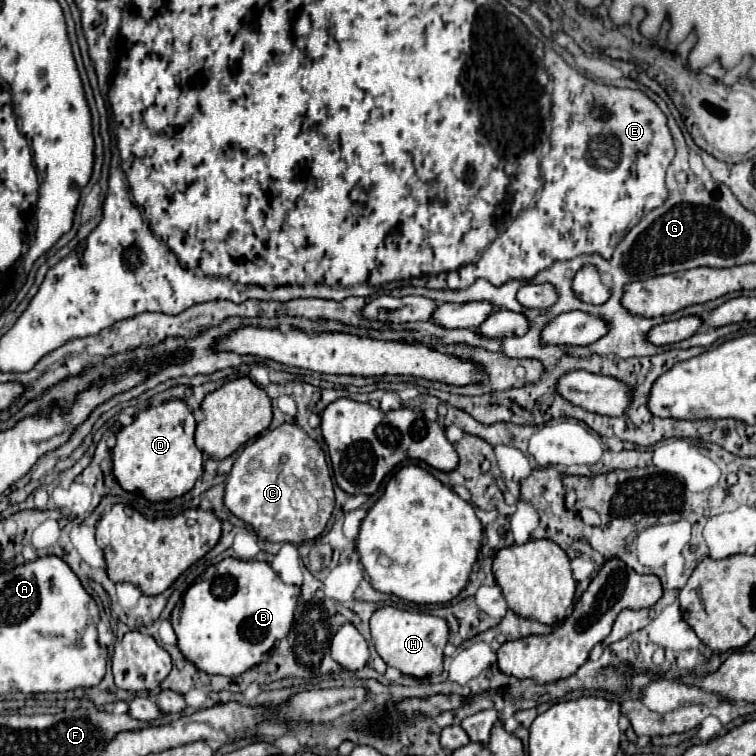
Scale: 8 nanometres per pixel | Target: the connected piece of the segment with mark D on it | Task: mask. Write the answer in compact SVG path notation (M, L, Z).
M173 399L157 407L147 407L135 415L135 421L117 433L117 445L113 449L113 473L125 491L141 491L149 501L167 501L187 493L195 481L203 475L203 453L195 441L195 417L185 401Z

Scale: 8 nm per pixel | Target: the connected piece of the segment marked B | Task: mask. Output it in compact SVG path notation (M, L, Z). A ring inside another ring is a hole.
M223 559L217 565L207 567L207 571L185 591L181 607L173 613L171 625L177 635L177 645L185 659L189 659L197 669L209 675L241 675L253 665L261 663L273 645L289 633L293 623L293 609L297 605L299 587L287 585L277 577L269 563L263 561L243 561L243 559Z

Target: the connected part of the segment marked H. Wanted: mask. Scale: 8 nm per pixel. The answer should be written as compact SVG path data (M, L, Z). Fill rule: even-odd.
M384 606L377 609L371 617L371 637L375 651L381 659L399 669L403 675L411 677L429 677L439 675L443 671L443 647L447 643L449 627L447 621L433 615L411 613L393 606Z

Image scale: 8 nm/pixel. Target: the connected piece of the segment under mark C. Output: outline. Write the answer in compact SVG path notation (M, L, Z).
M283 423L275 431L269 431L255 441L247 443L233 463L231 473L227 475L225 483L225 505L227 509L249 523L259 539L265 541L289 541L289 543L301 543L311 541L319 537L333 513L335 507L335 495L333 495L333 483L329 475L329 467L323 455L323 449L315 439L311 439L299 425L295 423Z

